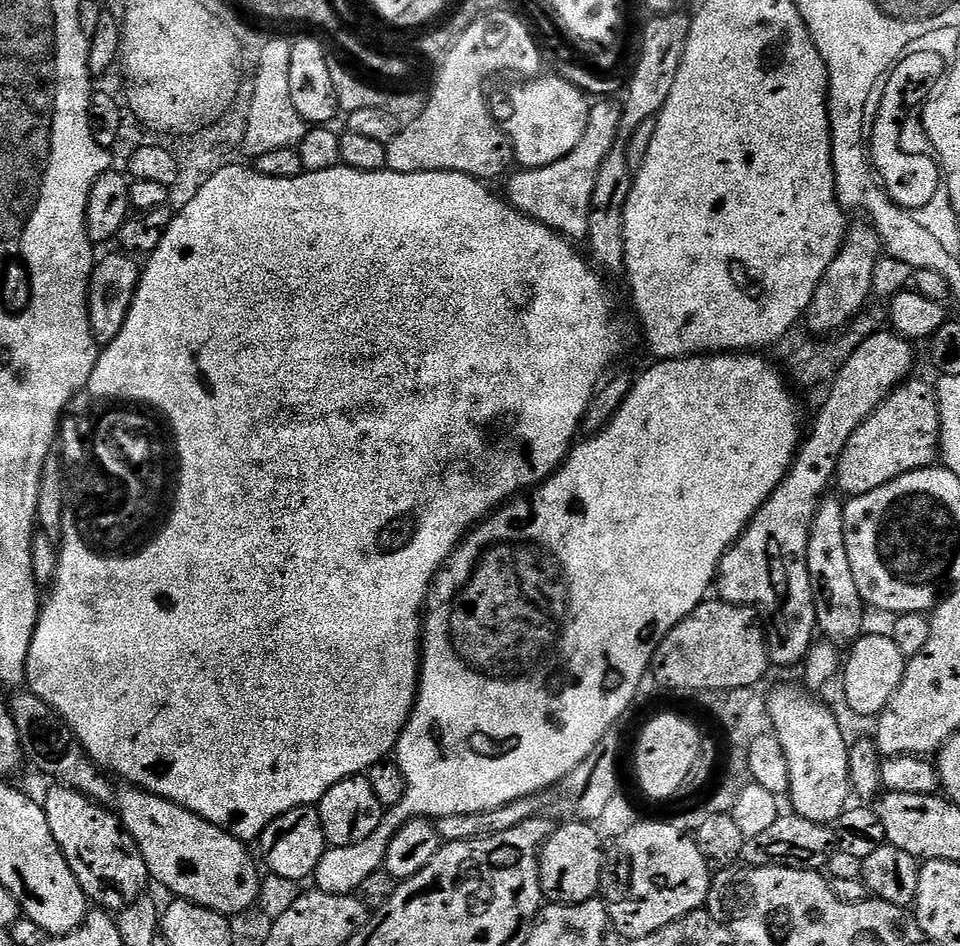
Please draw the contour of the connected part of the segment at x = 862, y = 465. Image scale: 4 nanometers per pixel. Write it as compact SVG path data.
M916 379L901 384L850 438L836 471L839 491L845 497L870 494L870 490L886 486L905 472L931 468L937 463L942 452L942 404L937 389L935 392Z

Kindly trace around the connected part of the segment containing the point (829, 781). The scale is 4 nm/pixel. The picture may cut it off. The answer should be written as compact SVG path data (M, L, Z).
M786 686L790 688L780 688L776 693L772 696L772 701L767 701L766 704L766 712L772 715L772 720L776 723L776 729L774 729L774 735L777 740L780 741L781 744L784 745L784 752L788 755L788 764L791 766L791 774L792 774L792 786L790 789L790 797L792 796L792 804L794 807L795 815L804 816L807 820L813 820L814 822L818 822L819 824L827 824L829 826L835 825L835 820L838 821L845 815L846 809L849 807L848 803L848 795L851 797L853 795L853 787L852 787L852 770L851 770L851 758L853 753L848 750L848 740L844 737L844 732L840 729L840 720L835 716L834 713L831 712L830 709L827 708L826 705L823 704L820 700L815 700L814 697L811 696L813 693L811 691L803 692L802 689L798 688L800 686Z

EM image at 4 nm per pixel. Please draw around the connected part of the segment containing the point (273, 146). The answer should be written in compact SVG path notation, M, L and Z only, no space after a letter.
M269 39L266 44L266 50L262 52L260 61L262 62L262 74L258 74L257 84L260 88L256 88L256 108L252 108L252 132L248 132L248 148L252 148L252 158L261 156L262 154L270 154L270 150L282 150L283 148L296 148L302 141L304 136L309 131L309 125L304 120L302 114L298 112L295 106L294 98L292 96L292 82L291 82L291 58L292 58L292 45L293 41L289 40L271 40Z

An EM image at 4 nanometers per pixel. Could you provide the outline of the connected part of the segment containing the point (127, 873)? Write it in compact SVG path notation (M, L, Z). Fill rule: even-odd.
M60 786L57 789L57 792L49 794L48 804L46 803L48 821L56 841L68 859L72 873L78 878L89 901L112 914L119 914L125 908L129 908L131 904L137 904L145 895L144 887L150 884L148 867L142 858L142 850L120 823L119 815L115 811L107 812L109 809L105 805L96 803L73 788Z

